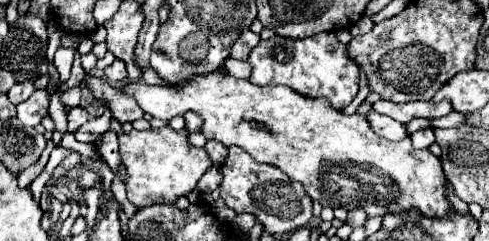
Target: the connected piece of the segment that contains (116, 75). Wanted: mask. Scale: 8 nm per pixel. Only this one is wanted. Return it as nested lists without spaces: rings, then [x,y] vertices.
[[[115,59],[113,65],[105,69],[105,77],[107,79],[125,79],[125,65],[121,63],[121,59]]]

